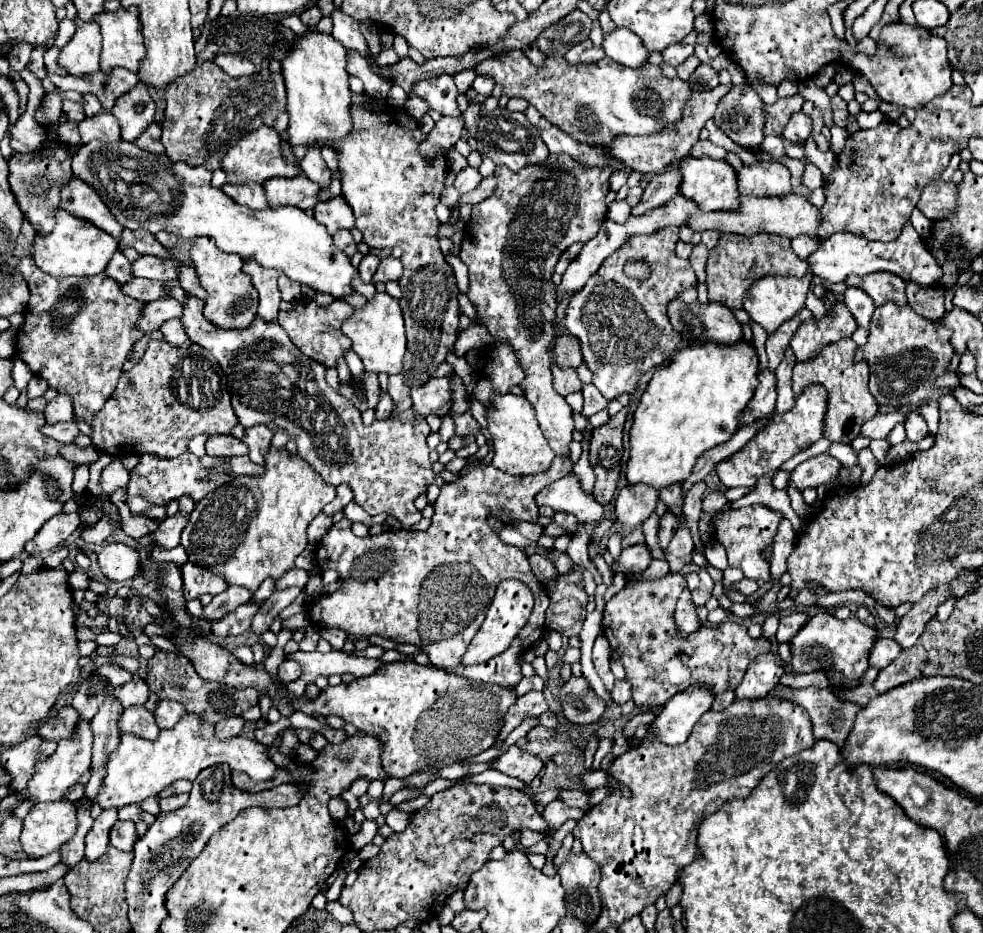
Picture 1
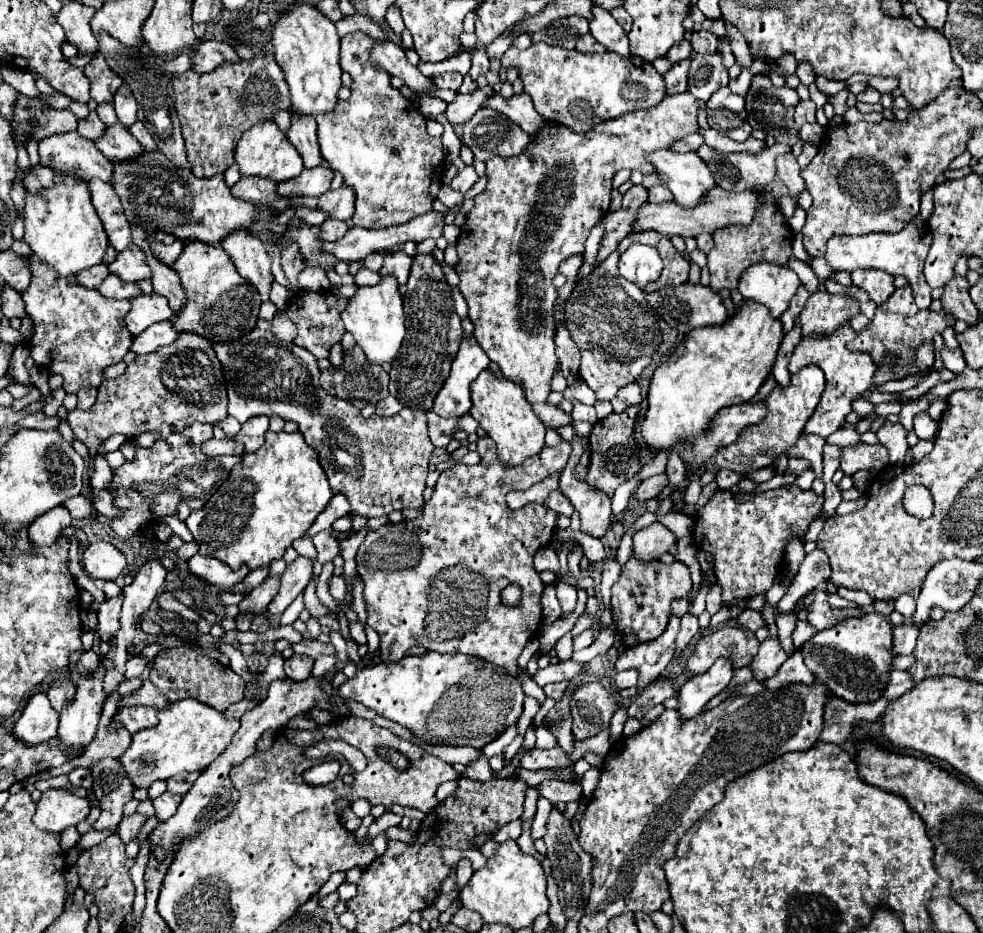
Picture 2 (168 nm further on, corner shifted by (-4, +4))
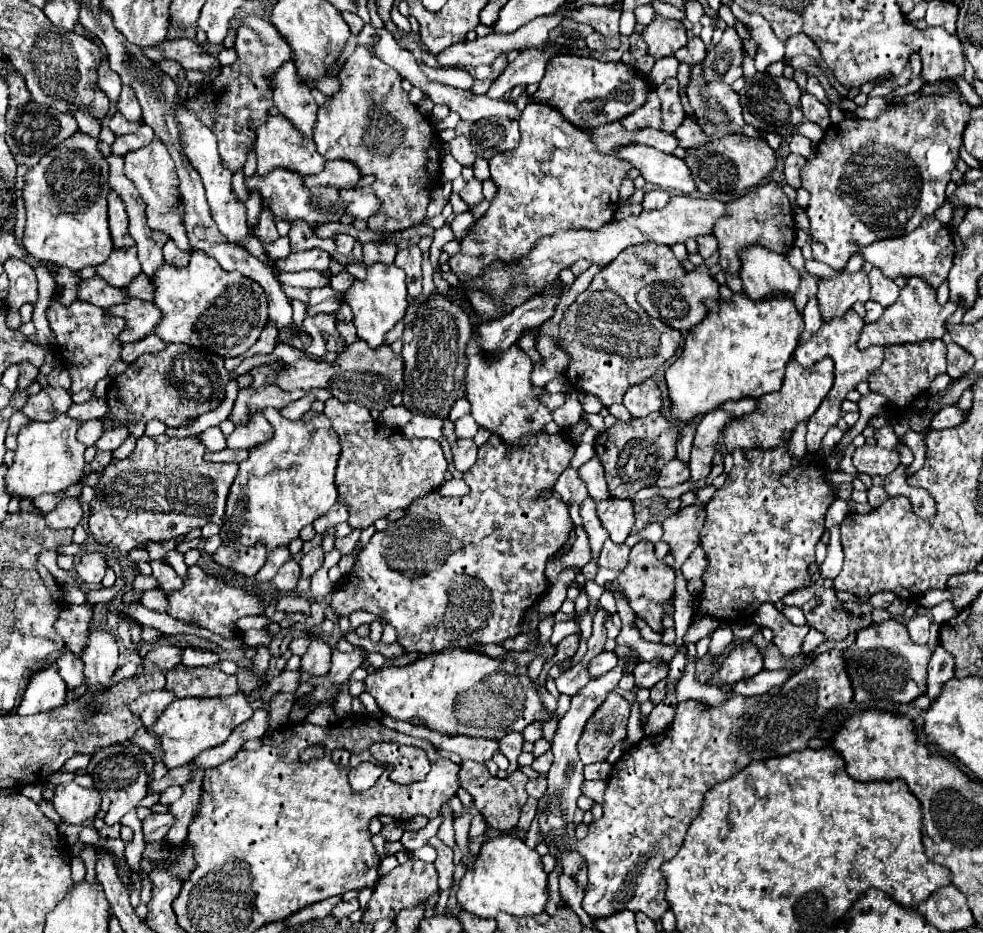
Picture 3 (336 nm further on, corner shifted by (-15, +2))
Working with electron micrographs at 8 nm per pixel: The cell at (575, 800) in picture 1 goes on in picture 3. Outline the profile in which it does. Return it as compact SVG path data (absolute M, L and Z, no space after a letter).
M535 778L535 780L529 780L527 782L527 794L531 798L543 798L547 792L547 780L545 778Z

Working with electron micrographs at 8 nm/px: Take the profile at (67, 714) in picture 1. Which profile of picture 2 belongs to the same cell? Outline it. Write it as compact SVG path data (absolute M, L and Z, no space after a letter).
M58 676L48 686L48 698L56 710L60 710L64 704L68 704L74 698L74 686L68 676Z

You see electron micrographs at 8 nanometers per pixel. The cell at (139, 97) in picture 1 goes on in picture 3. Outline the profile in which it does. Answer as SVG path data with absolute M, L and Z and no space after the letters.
M123 86L123 92L121 92L121 98L119 98L117 110L119 110L129 122L141 122L141 120L143 120L143 112L141 112L139 100L137 100L135 92L133 92L129 86Z

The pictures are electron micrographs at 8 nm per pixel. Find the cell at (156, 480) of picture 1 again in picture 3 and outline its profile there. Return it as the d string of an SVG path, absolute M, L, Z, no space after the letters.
M141 436L131 456L119 462L111 462L95 486L97 498L91 502L89 530L97 542L117 546L121 552L131 552L133 548L141 548L151 540L171 540L191 532L193 528L203 528L205 524L221 524L225 516L225 498L229 484L237 476L237 466L209 466L203 454L205 444L197 436Z

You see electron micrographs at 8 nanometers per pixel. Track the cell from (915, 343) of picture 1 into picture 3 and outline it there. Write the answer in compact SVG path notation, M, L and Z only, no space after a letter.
M913 276L907 280L907 286L901 290L899 300L893 306L885 308L885 314L877 322L863 326L857 346L863 350L863 348L869 348L873 344L887 346L887 344L909 344L909 342L923 342L923 340L941 338L945 334L945 322L949 320L949 316L955 310L957 310L957 306L951 302L947 302L945 306L937 304L933 288L927 282L923 282L921 278Z

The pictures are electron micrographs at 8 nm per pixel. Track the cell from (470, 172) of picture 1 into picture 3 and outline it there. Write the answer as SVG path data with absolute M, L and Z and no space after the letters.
M471 178L467 182L467 186L459 192L459 196L469 204L469 206L475 206L483 200L483 192L481 192L481 180L479 178Z

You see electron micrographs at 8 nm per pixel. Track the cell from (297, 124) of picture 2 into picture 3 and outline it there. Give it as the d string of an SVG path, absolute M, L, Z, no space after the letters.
M291 60L279 68L279 74L271 76L275 80L275 106L279 112L303 134L303 138L313 140L313 126L317 122L317 102L309 88L299 84L295 76L295 66Z

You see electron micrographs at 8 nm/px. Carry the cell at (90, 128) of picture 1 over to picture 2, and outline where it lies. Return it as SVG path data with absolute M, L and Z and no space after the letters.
M122 122L108 128L106 134L102 138L98 138L94 144L112 162L130 162L132 158L138 158L144 152L140 142L136 142L136 138L132 138L132 134L128 134L128 130Z

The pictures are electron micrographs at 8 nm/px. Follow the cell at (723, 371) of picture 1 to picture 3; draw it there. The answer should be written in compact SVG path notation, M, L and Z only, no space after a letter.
M735 294L733 302L707 302L713 308L707 318L689 330L685 338L685 348L681 356L665 370L665 382L669 388L671 400L671 414L683 422L691 422L693 418L707 414L711 410L721 408L727 400L741 400L741 398L759 398L769 392L777 392L783 382L785 366L797 348L803 318L797 312L793 300L789 296L777 294L767 300L755 302L747 294Z

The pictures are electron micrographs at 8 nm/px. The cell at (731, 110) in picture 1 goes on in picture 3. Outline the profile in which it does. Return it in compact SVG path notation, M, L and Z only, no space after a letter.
M701 64L691 68L693 78L687 86L687 96L697 114L697 122L707 136L723 138L729 134L741 134L745 120L739 94L727 84L707 84L701 76Z

